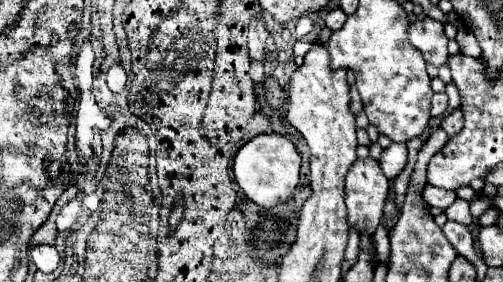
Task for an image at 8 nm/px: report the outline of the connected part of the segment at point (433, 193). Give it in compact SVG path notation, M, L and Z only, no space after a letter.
M426 184L424 186L424 192L422 192L422 198L426 200L428 206L436 206L440 210L446 210L450 204L454 204L456 194L454 192L448 192L444 188L434 188L434 186Z

